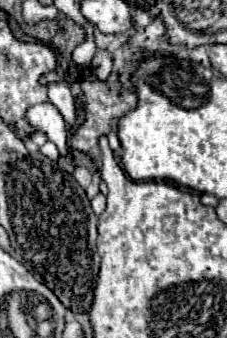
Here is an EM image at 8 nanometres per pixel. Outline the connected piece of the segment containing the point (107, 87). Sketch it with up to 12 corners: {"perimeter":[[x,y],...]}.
{"perimeter":[[116,77],[82,81],[86,121],[70,147],[88,153],[136,107]]}

